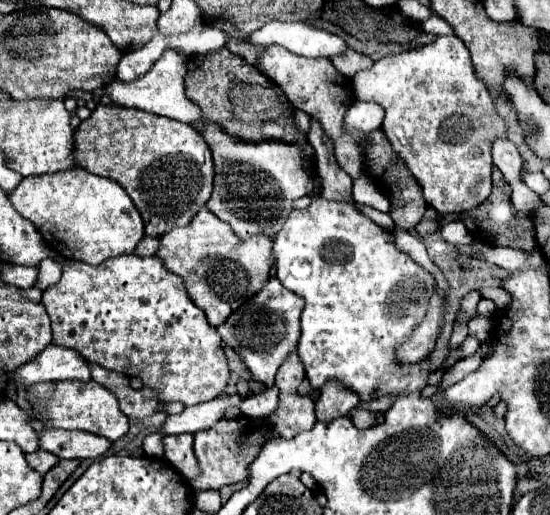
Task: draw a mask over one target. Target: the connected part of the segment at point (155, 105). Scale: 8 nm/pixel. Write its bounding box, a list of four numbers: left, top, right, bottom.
[105,50,201,124]

